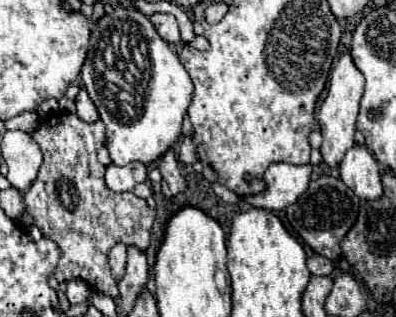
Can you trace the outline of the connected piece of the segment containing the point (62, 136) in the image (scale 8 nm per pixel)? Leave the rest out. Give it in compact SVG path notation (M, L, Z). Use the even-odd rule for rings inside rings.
M59 113L43 121L31 137L43 151L43 163L23 199L35 225L63 249L59 269L55 271L57 281L79 277L95 291L117 299L119 289L111 277L107 255L115 243L135 245L145 251L157 215L155 209L145 199L135 197L135 193L115 193L105 187L105 167L97 159L97 151L105 143L103 121L85 123L75 113Z

